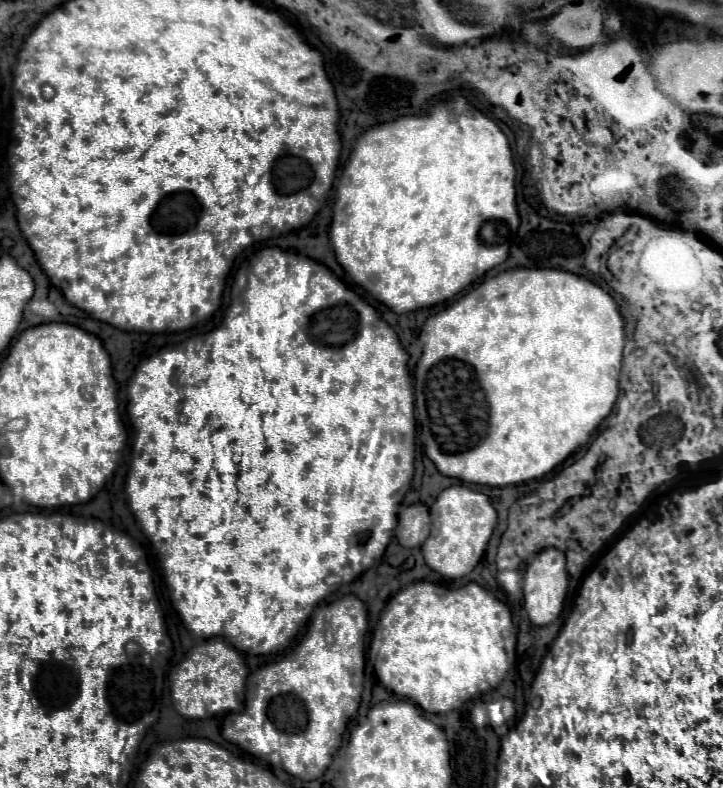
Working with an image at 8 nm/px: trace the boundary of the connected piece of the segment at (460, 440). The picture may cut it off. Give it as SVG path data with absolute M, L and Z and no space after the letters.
M515 268L487 278L479 285L468 288L457 300L427 318L421 330L423 356L415 368L415 408L417 420L421 426L421 438L425 444L425 454L445 476L459 478L469 484L483 486L511 486L525 480L541 478L561 464L569 454L579 446L585 446L603 418L609 416L617 394L619 394L619 372L621 372L621 352L626 336L623 330L623 318L617 310L615 300L597 284L575 276L565 270L555 268Z

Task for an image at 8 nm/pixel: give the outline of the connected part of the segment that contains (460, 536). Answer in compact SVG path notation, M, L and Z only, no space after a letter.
M467 486L445 488L437 496L437 522L431 530L431 536L421 546L423 558L431 570L443 578L457 580L469 574L484 558L489 538L493 534L497 512L491 506L489 498L481 492L475 492Z

